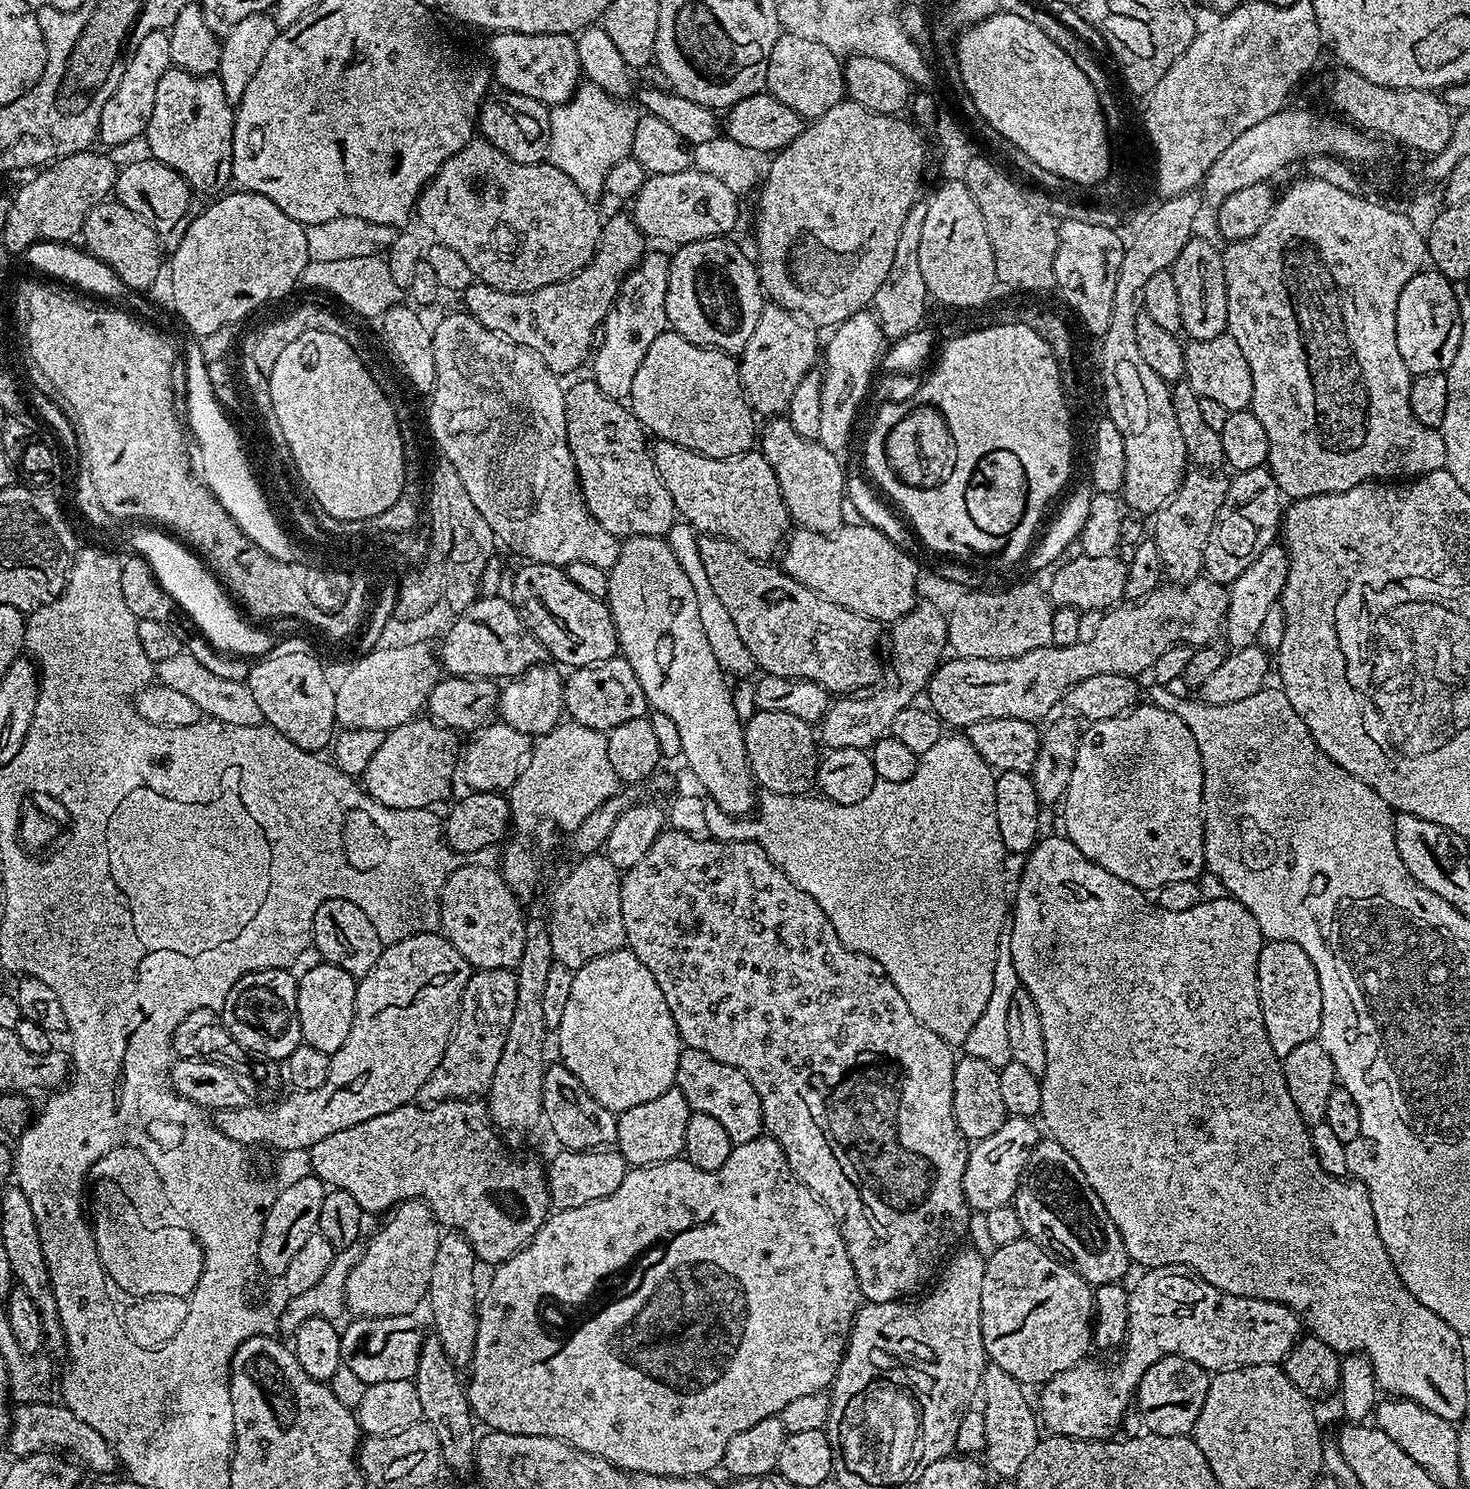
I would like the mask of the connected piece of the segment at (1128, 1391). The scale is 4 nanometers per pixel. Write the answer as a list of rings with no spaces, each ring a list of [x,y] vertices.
[[[1185,1264],[1150,1268],[1143,1275],[1136,1285],[1131,1285],[1128,1294],[1130,1322],[1120,1361],[1107,1368],[1093,1358],[1085,1358],[1043,1385],[1044,1401],[1040,1408],[1038,1404],[1038,1412],[1049,1433],[1073,1436],[1075,1440],[1115,1437],[1124,1411],[1133,1403],[1142,1374],[1163,1356],[1181,1356],[1215,1374],[1227,1368],[1279,1365],[1301,1339],[1300,1317],[1276,1300],[1223,1292]]]

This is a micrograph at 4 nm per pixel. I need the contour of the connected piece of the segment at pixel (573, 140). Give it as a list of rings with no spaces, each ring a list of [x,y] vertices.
[[[581,83],[572,99],[555,105],[550,111],[547,163],[562,170],[578,190],[596,198],[599,192],[605,191],[613,166],[632,155],[634,126],[638,119],[637,109],[633,108],[623,99],[606,94],[606,90],[596,84]]]

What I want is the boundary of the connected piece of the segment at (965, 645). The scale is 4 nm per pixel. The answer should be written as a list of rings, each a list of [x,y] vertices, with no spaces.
[[[1020,584],[1015,590],[1007,592],[988,592],[989,590],[968,590],[960,596],[953,608],[947,613],[948,643],[956,656],[970,658],[990,658],[1003,660],[1010,657],[1020,657],[1030,650],[1047,648],[1052,644],[1054,606],[1047,593],[1047,587],[1041,584]]]

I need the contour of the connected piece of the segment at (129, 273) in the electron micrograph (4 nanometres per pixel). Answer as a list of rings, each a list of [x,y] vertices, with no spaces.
[[[115,202],[95,204],[86,214],[82,229],[83,247],[121,279],[125,289],[148,288],[160,276],[162,245],[156,231],[138,214]]]

